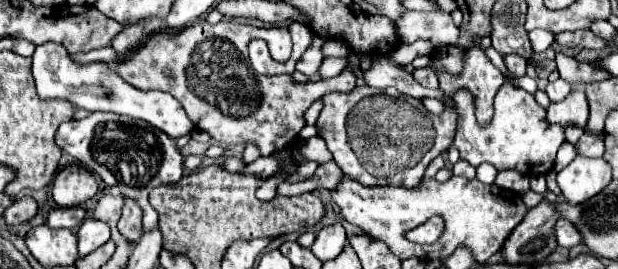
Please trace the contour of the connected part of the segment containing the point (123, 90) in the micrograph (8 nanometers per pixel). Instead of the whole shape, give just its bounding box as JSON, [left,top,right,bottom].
[32,42,194,140]

